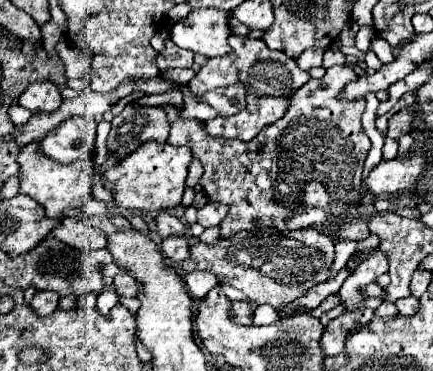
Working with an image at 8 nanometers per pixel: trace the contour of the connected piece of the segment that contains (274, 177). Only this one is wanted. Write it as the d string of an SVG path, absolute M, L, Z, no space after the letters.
M334 65L326 69L322 79L310 79L304 87L290 95L290 107L286 115L266 127L256 139L244 143L236 139L210 137L204 131L204 123L198 119L184 121L178 117L178 109L172 105L164 105L170 117L170 137L172 145L186 145L192 149L194 157L204 163L204 175L200 179L202 189L210 201L218 201L228 205L228 215L220 223L220 235L232 237L242 230L258 229L258 227L276 227L276 229L306 229L310 225L318 227L336 227L336 223L344 223L348 217L352 203L360 199L362 189L362 169L366 155L370 151L370 139L362 129L362 113L366 109L366 101L358 99L354 103L338 101L338 93L346 83L354 81L358 75L348 65Z

